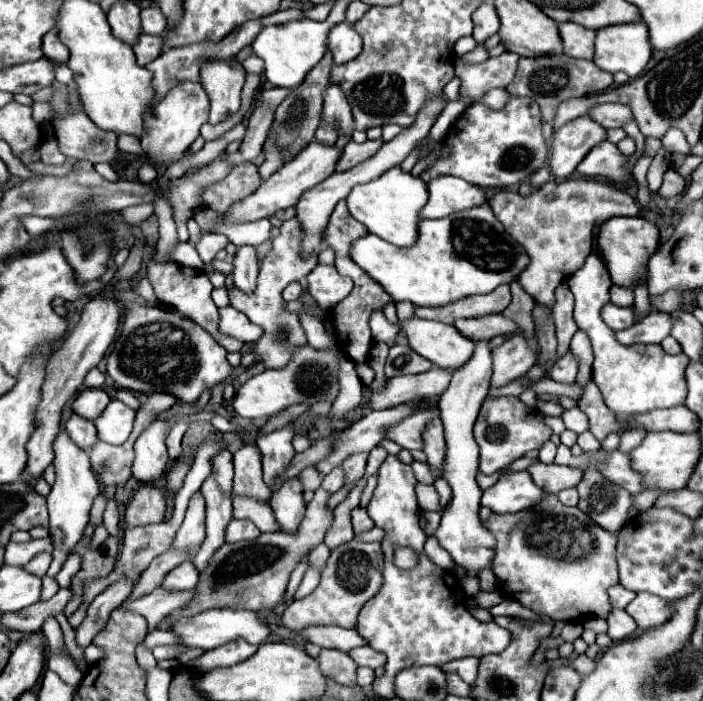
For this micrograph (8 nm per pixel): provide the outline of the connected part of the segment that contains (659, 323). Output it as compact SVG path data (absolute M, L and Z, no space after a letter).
M652 312L642 322L636 322L634 326L616 332L616 340L622 344L660 344L672 330L670 314Z

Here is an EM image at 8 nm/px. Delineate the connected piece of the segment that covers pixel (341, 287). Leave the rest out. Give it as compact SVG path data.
M318 264L306 278L310 296L324 310L332 310L340 300L344 300L354 284L350 278L340 276L330 264Z

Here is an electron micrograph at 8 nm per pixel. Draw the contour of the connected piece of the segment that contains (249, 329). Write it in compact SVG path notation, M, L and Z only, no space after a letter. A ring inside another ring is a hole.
M232 306L218 308L218 314L220 314L220 320L218 320L220 334L238 338L242 342L256 342L262 336L262 328L260 326L254 326L246 318L246 314L234 310Z

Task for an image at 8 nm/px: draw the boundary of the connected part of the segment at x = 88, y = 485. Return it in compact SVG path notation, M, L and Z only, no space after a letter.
M60 430L56 440L54 440L54 468L56 468L56 484L52 486L50 494L48 494L48 512L50 512L50 536L54 542L54 552L52 552L52 564L48 570L48 576L56 576L62 568L62 564L66 562L68 554L72 552L72 548L78 544L78 540L84 534L84 528L88 524L88 514L92 508L94 498L100 492L100 484L92 472L90 466L90 456L86 450L82 450L80 446L76 446L74 442L70 442L70 436Z

